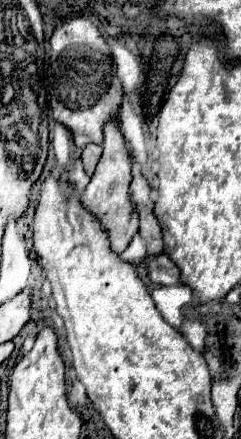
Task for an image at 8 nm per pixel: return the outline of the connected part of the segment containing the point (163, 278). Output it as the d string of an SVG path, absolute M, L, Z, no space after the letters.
M167 253L161 255L147 255L147 277L157 285L181 285L179 281L179 269L169 259Z

